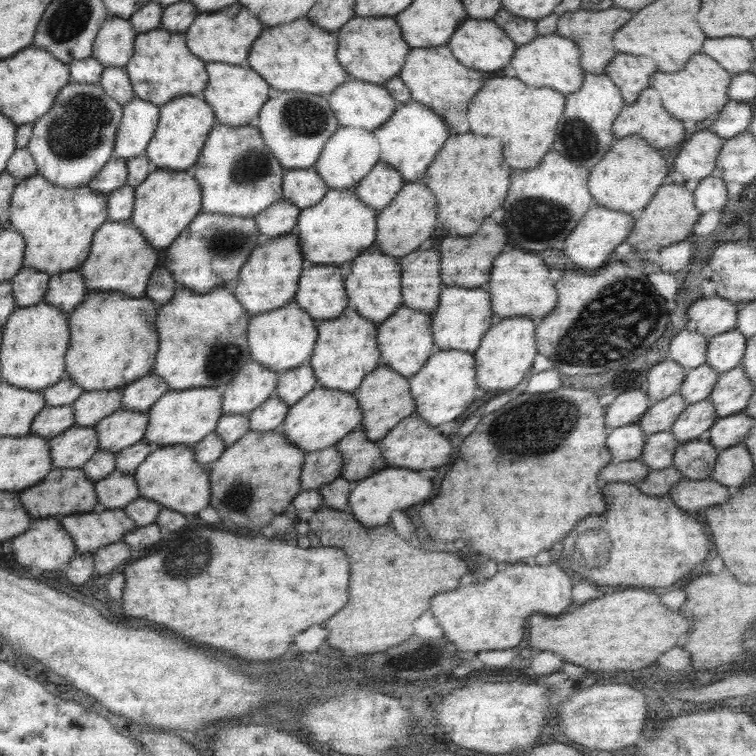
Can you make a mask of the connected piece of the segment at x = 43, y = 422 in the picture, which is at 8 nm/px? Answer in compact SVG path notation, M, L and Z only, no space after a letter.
M45 406L32 421L29 434L51 439L76 426L72 406Z

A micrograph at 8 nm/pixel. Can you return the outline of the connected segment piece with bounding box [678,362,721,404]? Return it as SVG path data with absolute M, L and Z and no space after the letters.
M708 362L701 364L687 371L687 375L678 393L680 393L689 404L708 399L720 375L721 374L717 370L714 370Z

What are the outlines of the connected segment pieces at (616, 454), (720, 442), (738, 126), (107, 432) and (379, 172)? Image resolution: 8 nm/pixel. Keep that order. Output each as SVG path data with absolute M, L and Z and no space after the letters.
M637 423L609 430L606 446L612 462L632 461L641 457L647 435Z
M740 412L724 418L718 418L709 428L709 443L718 451L740 445L746 439L755 419Z
M729 100L719 112L718 119L710 127L710 130L725 139L734 138L738 133L747 130L752 117L753 110L747 103Z
M126 409L103 418L94 425L100 450L117 453L142 442L148 421L147 413Z
M379 163L353 188L355 195L377 213L386 209L406 181L396 170Z

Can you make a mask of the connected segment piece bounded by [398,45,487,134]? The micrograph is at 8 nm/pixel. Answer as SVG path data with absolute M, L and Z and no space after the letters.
M447 45L427 47L426 49L411 48L406 55L402 70L398 77L410 91L412 101L419 102L444 118L446 126L452 134L468 132L466 108L468 102L484 84L485 73L464 66L451 53Z

